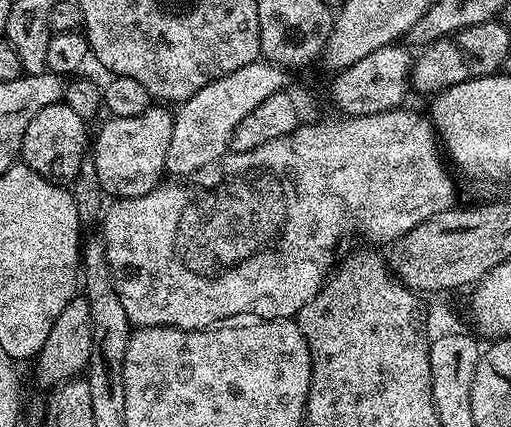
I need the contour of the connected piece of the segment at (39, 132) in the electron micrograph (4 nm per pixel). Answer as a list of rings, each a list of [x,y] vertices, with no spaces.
[[[63,103],[42,107],[34,119],[30,119],[30,127],[26,127],[26,135],[22,139],[20,157],[23,164],[48,181],[57,183],[71,183],[81,166],[82,155],[90,149],[90,129],[86,126],[86,119],[78,115]]]

